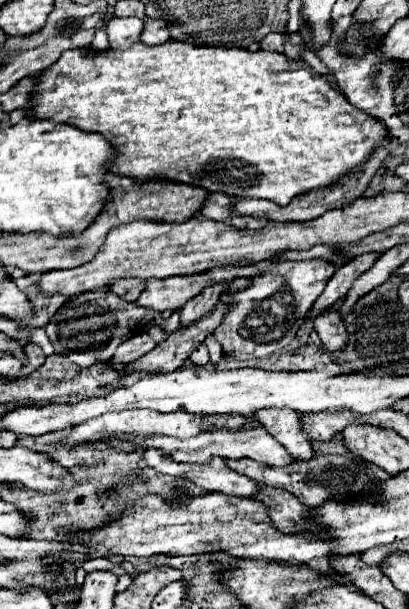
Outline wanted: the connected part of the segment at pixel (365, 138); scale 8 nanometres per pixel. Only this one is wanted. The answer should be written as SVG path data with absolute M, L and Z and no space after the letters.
M168 40L166 44L160 46L148 46L142 42L136 42L136 46L124 50L124 52L114 52L114 50L104 50L104 52L90 52L84 48L74 48L66 50L56 64L52 64L48 70L44 70L38 78L34 96L32 96L32 116L42 118L42 120L52 120L52 122L62 122L76 126L84 132L98 132L104 138L108 138L110 144L118 150L116 158L108 164L108 170L114 174L124 174L132 176L138 180L148 180L152 176L166 178L166 180L178 180L184 184L200 186L206 188L208 192L224 192L234 198L266 198L276 204L288 204L294 196L300 196L304 192L316 190L316 188L328 188L336 184L340 178L348 174L348 170L354 170L362 166L374 152L376 148L382 146L382 142L388 138L388 130L384 122L372 118L364 110L358 110L352 106L344 94L334 88L328 80L328 76L314 72L312 66L308 66L304 60L288 60L280 52L264 52L264 50L244 50L244 48L226 48L226 46L194 46L186 42L176 42Z

